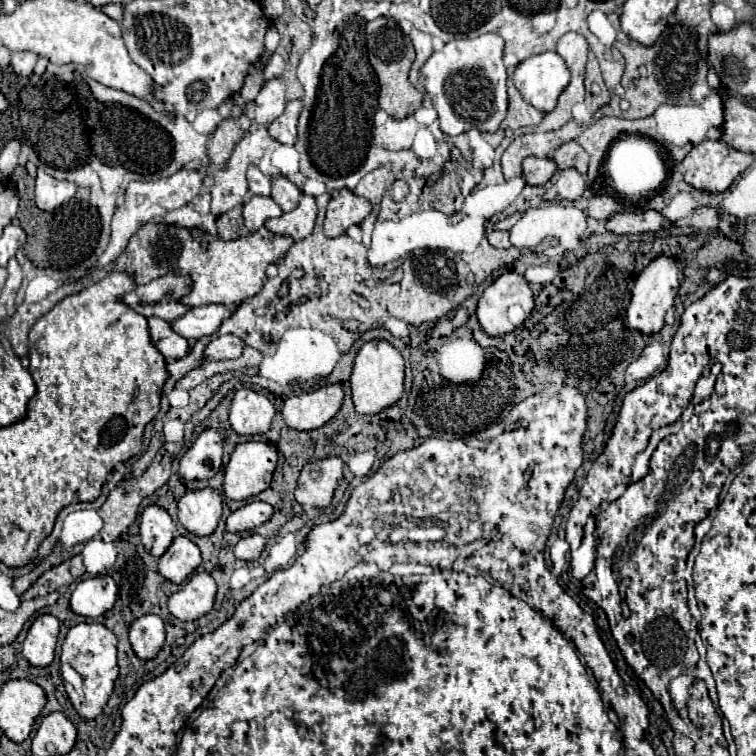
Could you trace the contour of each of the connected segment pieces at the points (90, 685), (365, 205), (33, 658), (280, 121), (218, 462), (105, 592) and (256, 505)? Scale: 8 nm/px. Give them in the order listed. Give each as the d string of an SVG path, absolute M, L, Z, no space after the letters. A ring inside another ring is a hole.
M98 622L76 624L66 634L66 640L62 644L62 656L60 656L60 660L68 662L82 676L82 682L84 682L82 684L84 692L83 696L81 696L70 683L63 681L65 690L75 711L82 718L96 718L102 712L102 708L106 706L106 702L108 702L108 698L112 694L114 682L118 678L116 636L104 624L98 624Z
M342 188L338 196L332 196L326 210L324 220L324 234L328 238L340 236L352 224L360 224L372 210L372 204L366 198L356 196L348 188Z
M42 614L30 626L24 640L24 658L32 666L48 666L54 660L54 648L58 640L60 624L52 614Z
M300 100L286 102L286 110L282 112L282 116L278 116L268 126L268 134L282 144L294 144L296 142L296 124L298 124L300 112L302 112L302 102Z
M206 428L192 448L182 456L178 474L184 480L204 480L218 474L222 466L222 436L214 428Z
M96 576L78 582L72 592L70 606L76 614L86 618L102 616L104 612L112 610L118 596L118 586L112 576Z
M252 500L238 510L234 510L226 520L228 532L242 532L242 530L254 530L256 526L264 524L272 516L272 506L262 500Z

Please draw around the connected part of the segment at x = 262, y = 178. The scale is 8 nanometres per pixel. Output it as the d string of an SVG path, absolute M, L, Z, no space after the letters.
M252 164L248 168L248 184L250 184L250 192L252 194L270 196L270 178L266 174L262 174L256 164Z

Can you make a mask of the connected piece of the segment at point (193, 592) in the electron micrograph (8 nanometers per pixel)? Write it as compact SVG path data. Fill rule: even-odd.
M196 572L188 584L168 598L168 610L178 620L198 620L212 610L216 596L216 582L208 572Z

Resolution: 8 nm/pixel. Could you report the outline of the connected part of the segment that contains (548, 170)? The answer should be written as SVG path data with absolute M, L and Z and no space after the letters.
M530 156L522 162L522 170L524 170L526 182L532 186L550 182L550 178L558 172L556 162L552 158L534 158L534 156Z

